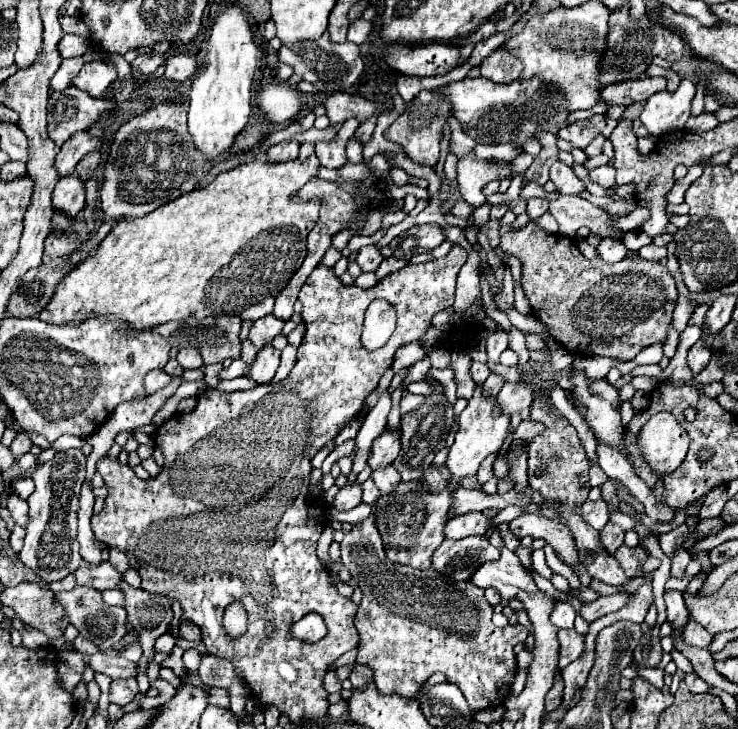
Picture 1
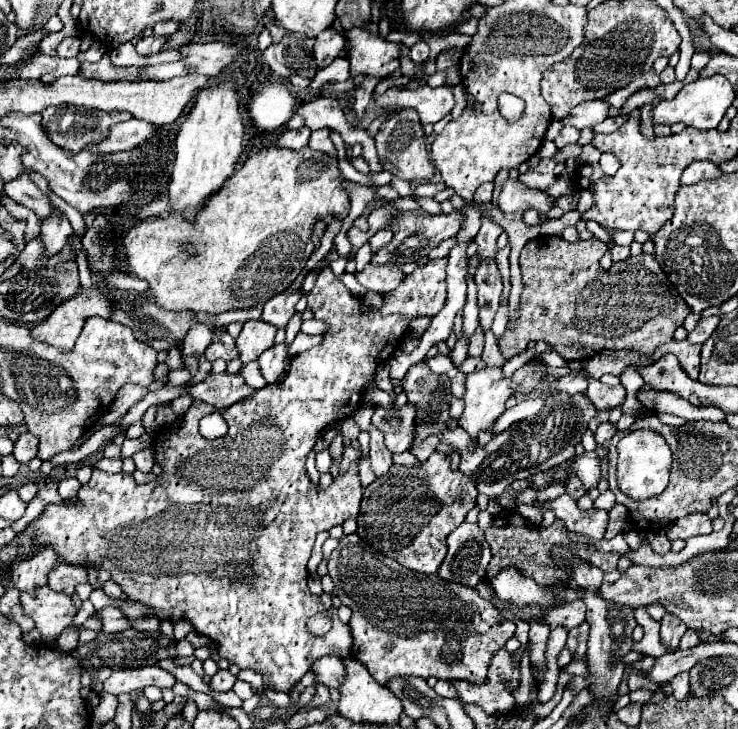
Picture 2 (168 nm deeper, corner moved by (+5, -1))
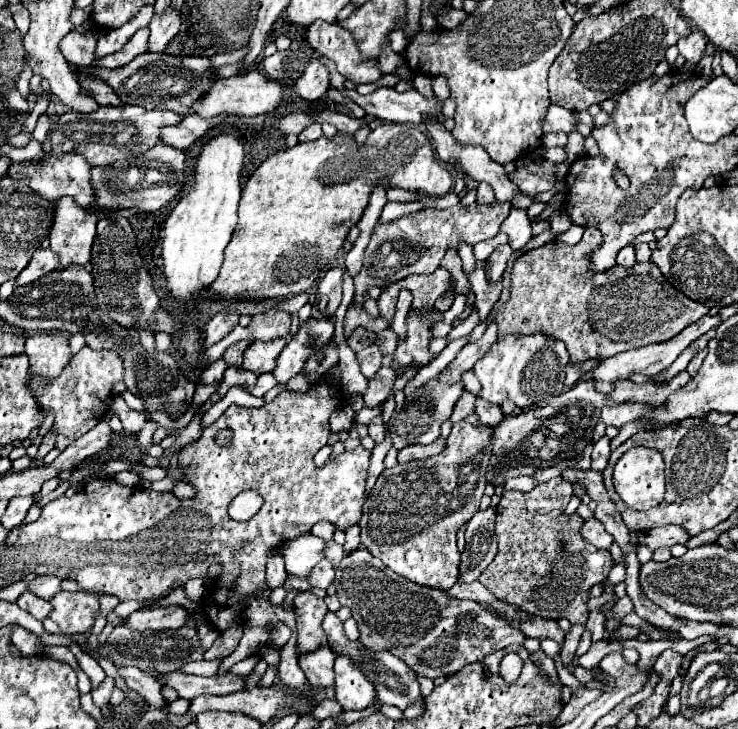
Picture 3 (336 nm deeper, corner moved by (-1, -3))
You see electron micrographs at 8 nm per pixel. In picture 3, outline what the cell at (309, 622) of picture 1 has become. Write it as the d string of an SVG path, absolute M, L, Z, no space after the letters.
M328 612L323 620L323 630L331 642L331 650L335 654L345 654L345 656L351 656L359 666L361 670L365 672L365 676L375 684L375 690L377 690L377 698L381 704L393 704L401 710L405 710L409 704L415 704L421 696L421 686L417 682L417 674L399 658L395 658L391 652L371 652L367 650L361 642L351 642L347 640L345 632L343 632L343 626L341 626L341 620L333 614Z

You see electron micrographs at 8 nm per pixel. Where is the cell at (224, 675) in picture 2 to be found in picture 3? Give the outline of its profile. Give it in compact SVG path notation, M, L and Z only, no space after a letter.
M256 655L249 656L249 658L233 664L229 672L231 672L231 674L237 674L237 676L245 676L245 674L249 674L249 672L255 668L257 662L259 662L259 658L257 658Z

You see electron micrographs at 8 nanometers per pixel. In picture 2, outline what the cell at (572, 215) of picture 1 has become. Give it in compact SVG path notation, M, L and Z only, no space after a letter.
M507 180L501 188L501 194L497 198L497 206L503 212L517 212L517 210L529 210L535 208L541 214L547 214L553 206L551 198L539 190L525 188L519 180Z

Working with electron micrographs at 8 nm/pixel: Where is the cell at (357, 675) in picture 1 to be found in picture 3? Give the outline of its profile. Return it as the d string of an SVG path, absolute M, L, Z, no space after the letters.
M327 646L299 656L299 666L313 688L329 688L335 684L333 662L335 662L335 654L331 654L331 648Z

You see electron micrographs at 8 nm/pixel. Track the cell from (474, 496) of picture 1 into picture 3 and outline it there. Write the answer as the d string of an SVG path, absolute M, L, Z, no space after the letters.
M587 518L587 520L583 520L581 534L583 534L583 540L591 542L591 544L593 544L595 548L599 548L599 550L607 550L607 548L613 544L611 534L603 528L603 524L601 524L597 518Z

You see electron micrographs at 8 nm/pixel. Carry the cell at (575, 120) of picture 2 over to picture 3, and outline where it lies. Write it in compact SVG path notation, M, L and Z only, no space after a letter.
M549 106L549 112L543 122L543 132L575 132L577 130L577 120L575 112L563 110L561 106Z

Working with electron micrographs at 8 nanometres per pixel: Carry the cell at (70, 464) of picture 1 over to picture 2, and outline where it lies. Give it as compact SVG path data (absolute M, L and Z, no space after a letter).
M37 552L37 556L21 560L21 564L17 564L17 572L13 572L13 586L33 596L39 586L47 584L47 574L57 566L57 562L59 560L53 552Z

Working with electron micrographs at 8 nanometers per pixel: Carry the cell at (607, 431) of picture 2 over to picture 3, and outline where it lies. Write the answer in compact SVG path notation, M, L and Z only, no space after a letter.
M603 436L601 440L597 440L597 442L595 442L593 454L591 454L591 460L593 460L591 468L593 468L593 470L603 472L603 470L605 470L605 466L607 466L609 454L611 454L611 450L609 450L609 438L607 438L607 436Z

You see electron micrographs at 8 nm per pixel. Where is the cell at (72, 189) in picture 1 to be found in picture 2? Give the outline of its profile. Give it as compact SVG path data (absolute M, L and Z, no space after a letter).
M63 214L51 216L49 220L45 220L43 228L41 228L41 242L45 246L43 258L51 258L51 256L59 254L67 246L71 236L73 236L73 228Z

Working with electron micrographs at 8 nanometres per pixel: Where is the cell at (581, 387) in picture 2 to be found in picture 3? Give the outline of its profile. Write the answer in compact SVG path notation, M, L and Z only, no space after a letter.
M705 316L703 320L687 326L687 330L679 332L675 338L667 340L667 342L661 342L661 344L651 344L651 346L643 346L643 348L637 348L637 350L629 350L629 352L623 352L623 354L617 354L613 358L607 358L603 362L599 362L591 372L589 372L589 378L595 382L595 390L597 392L603 392L603 394L609 394L611 388L615 388L615 382L619 378L631 378L633 374L643 374L647 378L653 378L653 374L659 374L663 372L667 366L671 366L671 362L677 360L677 356L691 344L695 342L701 334L705 334L707 330L711 328L717 328L721 324L721 318L719 316Z

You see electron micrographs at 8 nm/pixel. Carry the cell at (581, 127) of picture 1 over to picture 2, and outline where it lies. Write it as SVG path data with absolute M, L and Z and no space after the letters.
M563 126L561 132L559 132L559 136L553 142L555 142L557 148L563 148L565 144L573 144L577 138L579 138L579 130L575 130L571 126Z

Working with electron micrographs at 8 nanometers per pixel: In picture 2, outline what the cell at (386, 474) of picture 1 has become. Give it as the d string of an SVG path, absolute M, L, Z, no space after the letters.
M371 424L369 426L369 436L371 436L371 442L369 442L369 454L371 454L371 468L377 476L383 476L385 472L389 472L389 468L393 466L391 462L391 452L387 450L385 442L383 442L383 434Z

